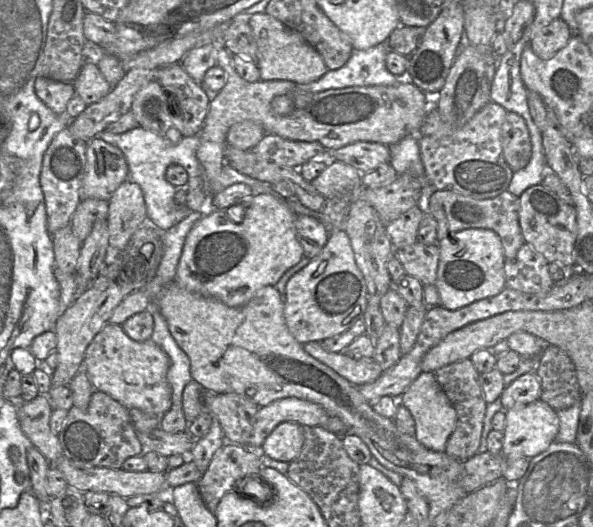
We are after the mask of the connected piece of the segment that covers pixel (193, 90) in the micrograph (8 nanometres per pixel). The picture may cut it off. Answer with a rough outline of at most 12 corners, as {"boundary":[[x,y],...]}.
{"boundary":[[181,63],[159,68],[173,126],[199,134],[212,94]]}

